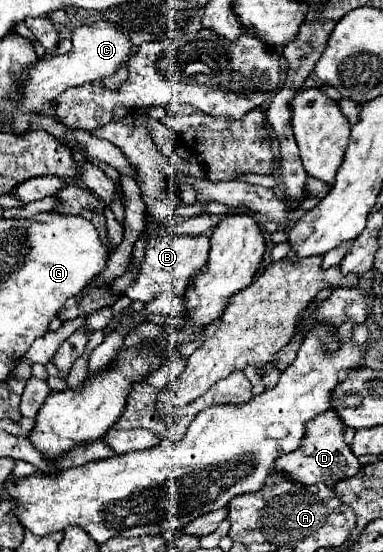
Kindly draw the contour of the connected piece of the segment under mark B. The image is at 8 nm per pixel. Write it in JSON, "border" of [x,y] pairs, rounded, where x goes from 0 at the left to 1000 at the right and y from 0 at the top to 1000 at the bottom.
{"border":[[[402,424],[386,431],[381,464],[366,482],[366,496],[324,533],[339,543],[366,543],[366,547],[397,547],[402,540],[413,540],[428,529],[454,529],[460,536],[475,536],[491,525],[496,511],[538,482],[543,457],[548,457],[548,431],[543,428]]]}

